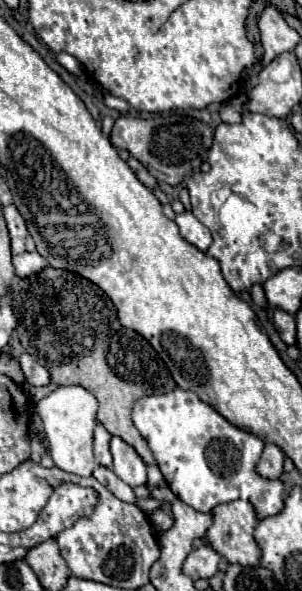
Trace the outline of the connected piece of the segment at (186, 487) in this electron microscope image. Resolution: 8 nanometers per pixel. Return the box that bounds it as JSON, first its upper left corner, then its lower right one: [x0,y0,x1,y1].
[133,388,283,520]

